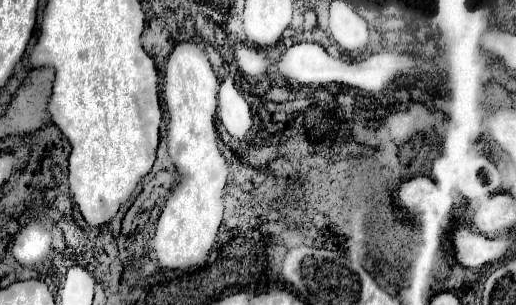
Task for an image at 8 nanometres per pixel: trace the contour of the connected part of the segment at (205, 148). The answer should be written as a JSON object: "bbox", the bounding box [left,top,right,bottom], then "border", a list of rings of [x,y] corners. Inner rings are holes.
{"bbox":[152,41,230,271],"border":[[[192,41],[174,43],[164,67],[162,101],[170,117],[166,129],[168,153],[180,173],[180,181],[160,213],[152,239],[152,249],[162,269],[174,271],[202,265],[222,223],[224,197],[230,187],[226,185],[228,163],[224,161],[216,139],[216,93],[218,77],[214,75],[204,45]]]}

